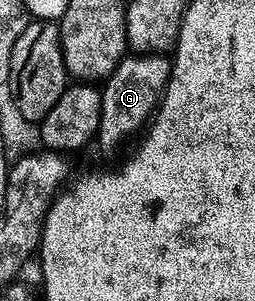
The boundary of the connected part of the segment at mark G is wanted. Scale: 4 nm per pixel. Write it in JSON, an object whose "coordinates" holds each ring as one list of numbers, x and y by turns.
{"coordinates":[[127,54,112,75,106,77,100,88,100,126,96,137,96,144,104,151,116,151,133,132,141,133,151,123,170,82,171,63,166,54]]}

